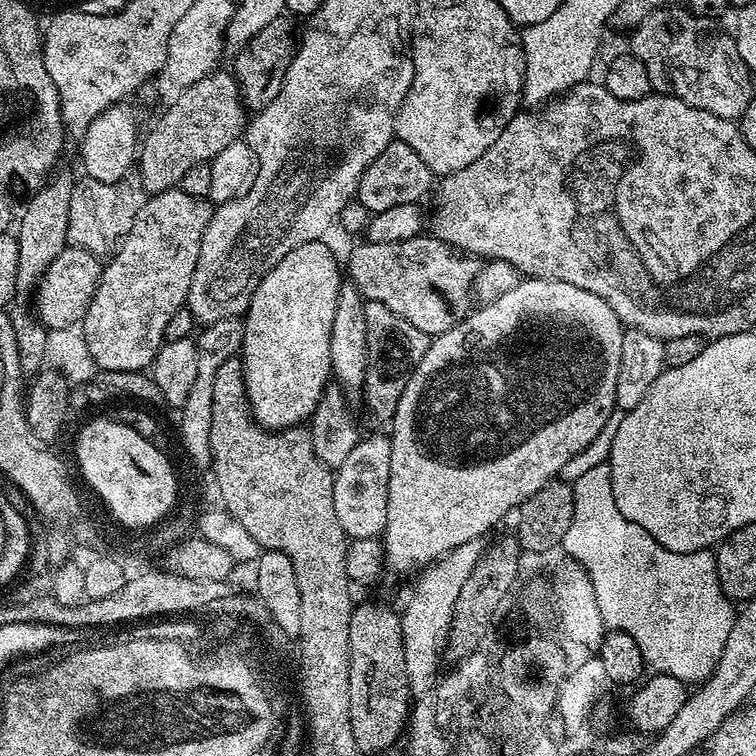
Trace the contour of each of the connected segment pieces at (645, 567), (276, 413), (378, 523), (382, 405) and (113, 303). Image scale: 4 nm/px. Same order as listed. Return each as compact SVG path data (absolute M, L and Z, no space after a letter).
M582 518L574 528L569 528L572 538L570 534L565 534L562 548L576 559L572 560L578 562L580 568L588 572L605 629L630 634L630 638L638 642L644 663L653 673L665 672L689 686L707 680L722 654L722 646L726 646L726 638L730 638L732 624L738 615L737 609L720 589L715 551L675 552L666 550L657 541L648 542L640 548L638 542L620 542L618 536L614 536L614 530L618 528L612 526L610 534L604 536L584 534L590 530L586 528L586 522L588 520Z
M318 239L290 250L290 254L286 254L286 258L282 258L282 262L278 262L278 266L271 268L262 278L258 290L254 290L252 301L248 303L248 311L242 317L244 337L238 356L244 365L248 407L261 428L283 430L311 421L318 398L322 398L330 383L330 325L334 322L334 309L338 306L342 268L336 265L331 250L324 243L323 239Z
M365 435L350 450L346 462L335 469L334 515L338 517L338 526L342 526L348 540L358 538L377 538L386 526L386 498L390 482L390 446L391 439L384 436Z
M367 301L366 310L366 346L368 347L368 373L364 383L362 399L369 410L384 422L391 422L398 410L398 398L406 390L412 371L422 362L430 343L429 336L418 326L410 326L406 318L398 318L394 310L386 310L382 302Z
M178 186L149 195L147 199L145 204L143 201L137 207L134 226L130 226L119 248L111 253L107 261L109 264L103 265L96 293L83 319L86 346L97 369L106 372L143 372L151 369L152 359L165 341L170 317L174 310L185 307L190 278L194 278L194 266L198 266L202 238L214 211L207 199L190 198L190 194Z

